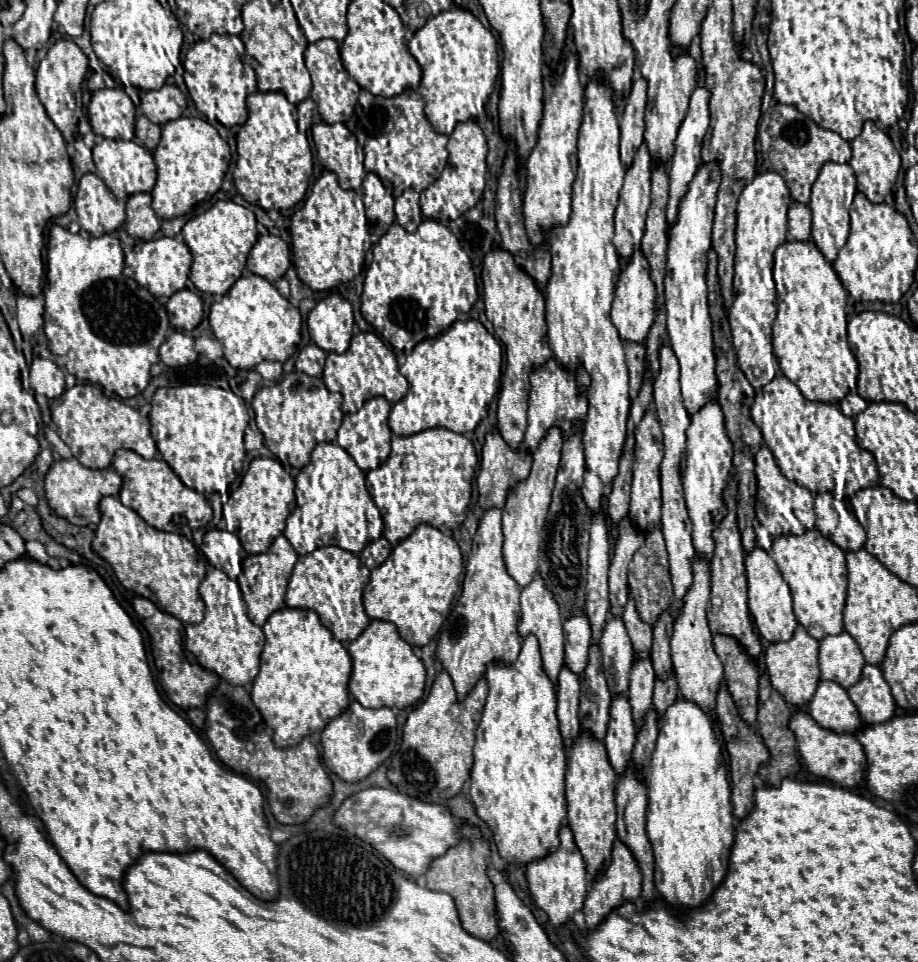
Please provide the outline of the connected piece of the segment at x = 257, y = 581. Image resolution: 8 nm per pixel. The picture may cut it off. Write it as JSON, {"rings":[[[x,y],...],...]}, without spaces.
{"rings":[[[278,536],[266,552],[248,556],[242,562],[242,574],[238,576],[238,586],[240,584],[240,592],[242,590],[242,596],[246,600],[248,616],[256,626],[264,626],[264,622],[268,620],[270,614],[274,614],[276,610],[282,610],[286,606],[286,602],[284,602],[286,586],[288,586],[288,578],[290,578],[296,562],[298,562],[298,554],[294,552],[294,548],[290,546],[290,542],[284,536]]]}

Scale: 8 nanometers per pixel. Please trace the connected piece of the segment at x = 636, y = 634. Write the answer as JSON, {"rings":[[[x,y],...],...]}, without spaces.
{"rings":[[[628,594],[628,604],[624,606],[622,620],[624,620],[628,636],[630,636],[632,644],[634,644],[634,652],[650,652],[650,646],[652,646],[652,626],[646,624],[640,618],[640,614],[636,610],[636,602],[632,600],[632,594]]]}

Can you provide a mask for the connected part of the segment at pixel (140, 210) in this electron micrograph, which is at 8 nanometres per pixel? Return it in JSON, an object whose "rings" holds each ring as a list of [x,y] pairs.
{"rings":[[[146,192],[132,194],[126,200],[126,222],[124,228],[132,238],[152,240],[160,230],[160,218],[152,212],[152,196]]]}

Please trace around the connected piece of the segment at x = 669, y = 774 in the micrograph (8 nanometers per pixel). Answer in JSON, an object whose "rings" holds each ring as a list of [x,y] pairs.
{"rings":[[[676,698],[660,720],[660,732],[650,762],[648,784],[648,822],[646,832],[656,858],[656,892],[674,908],[696,908],[704,904],[728,870],[728,856],[734,842],[734,814],[730,802],[730,782],[722,758],[722,746],[714,734],[710,716],[694,702]]]}

